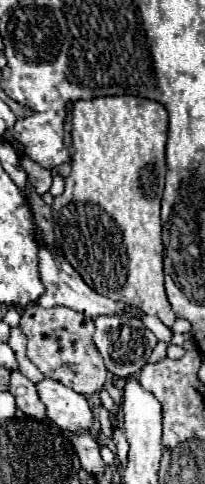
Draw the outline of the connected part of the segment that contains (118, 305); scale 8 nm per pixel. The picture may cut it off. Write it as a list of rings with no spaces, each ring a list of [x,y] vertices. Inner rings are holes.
[[[39,243],[39,277],[43,281],[45,293],[39,297],[39,305],[41,307],[55,307],[55,305],[65,305],[71,307],[91,319],[95,319],[97,315],[139,315],[139,309],[131,303],[123,303],[123,301],[113,301],[109,297],[99,295],[97,291],[93,291],[83,279],[81,275],[71,267],[71,263],[65,259],[65,255],[61,253],[59,245],[41,245]]]

